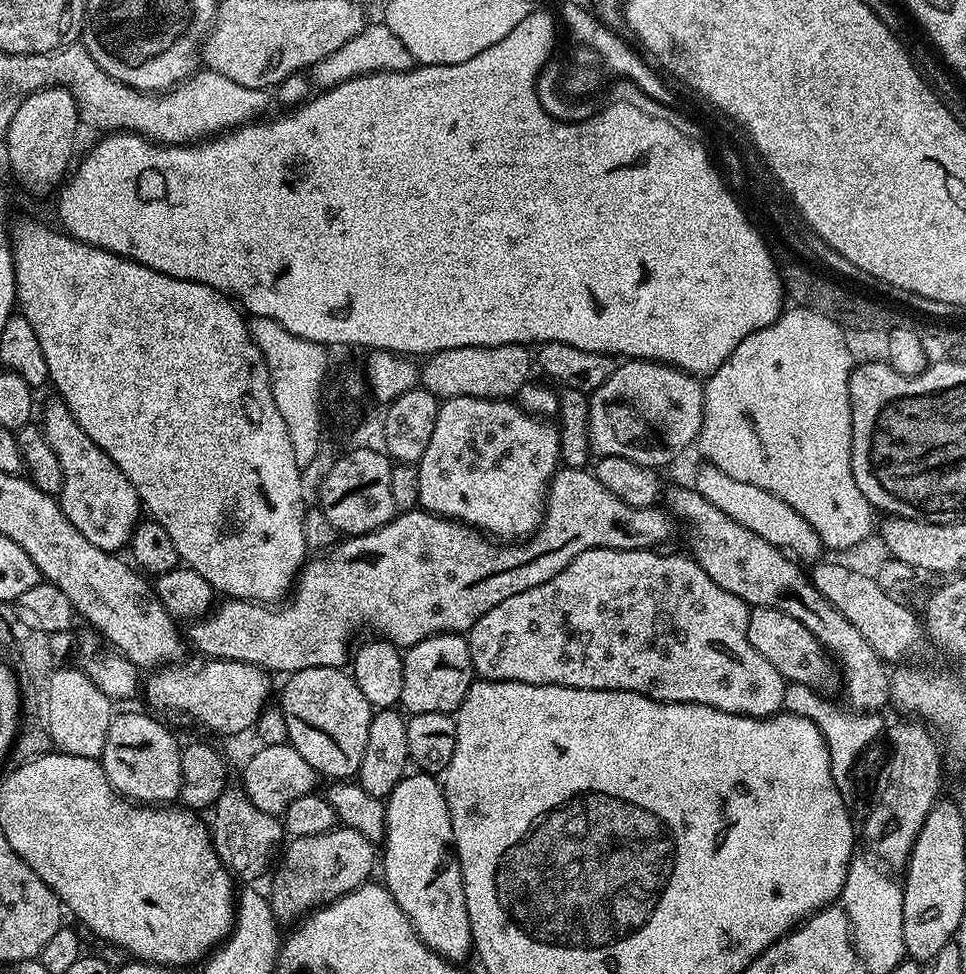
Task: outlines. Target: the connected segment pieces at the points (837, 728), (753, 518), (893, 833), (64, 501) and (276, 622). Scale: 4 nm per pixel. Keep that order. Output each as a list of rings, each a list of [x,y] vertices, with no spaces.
[[[785,683],[782,702],[784,708],[789,712],[797,712],[800,716],[810,718],[818,726],[822,738],[828,747],[830,754],[830,770],[832,780],[837,788],[847,789],[848,771],[856,764],[856,759],[860,756],[860,751],[867,746],[871,740],[876,740],[885,735],[886,723],[884,724],[883,715],[874,712],[853,712],[839,708],[836,704],[831,704],[828,700],[823,700],[821,693],[815,688],[805,684]]]
[[[704,462],[701,465],[692,484],[696,492],[702,494],[711,505],[722,510],[727,517],[733,518],[739,525],[753,530],[759,537],[765,538],[778,548],[789,551],[801,561],[814,562],[821,557],[819,555],[823,554],[824,547],[820,535],[792,506],[782,502],[769,491],[759,489],[758,486],[735,481],[713,464]]]
[[[904,718],[901,721],[901,724],[893,728],[891,725],[887,729],[886,740],[892,743],[892,753],[880,772],[880,781],[876,784],[876,801],[864,820],[864,832],[862,828],[862,840],[868,843],[869,850],[873,852],[871,855],[881,865],[897,870],[907,865],[908,855],[930,810],[941,799],[940,779],[946,773],[939,739],[915,719]]]
[[[53,398],[45,406],[42,431],[62,465],[62,490],[58,499],[60,509],[70,518],[74,530],[78,530],[86,542],[94,542],[98,550],[116,554],[121,551],[119,548],[127,549],[142,519],[140,495],[130,478],[126,478],[126,474],[114,466],[110,454],[103,452],[94,438],[78,426],[63,400]]]
[[[557,468],[554,500],[555,496],[556,520],[541,520],[540,527],[531,536],[511,546],[497,546],[467,524],[449,520],[447,516],[436,516],[423,510],[401,512],[386,522],[386,526],[361,536],[341,539],[323,554],[317,555],[320,556],[317,560],[309,559],[300,570],[290,598],[275,606],[258,604],[255,600],[225,599],[220,602],[224,604],[217,603],[207,616],[197,619],[189,627],[193,628],[186,632],[187,639],[191,647],[193,644],[198,651],[204,652],[200,654],[205,657],[250,662],[269,674],[291,674],[318,666],[344,668],[350,660],[352,639],[363,628],[369,628],[372,634],[390,641],[401,650],[413,648],[418,642],[443,632],[467,634],[474,622],[478,622],[482,614],[494,610],[498,602],[506,602],[506,598],[522,594],[522,590],[530,590],[530,586],[542,586],[542,582],[550,582],[554,574],[570,566],[570,562],[574,562],[574,558],[586,550],[652,550],[664,546],[660,544],[666,543],[672,536],[674,520],[663,507],[626,506],[626,502],[610,494],[610,490],[598,482],[595,471],[588,468]]]

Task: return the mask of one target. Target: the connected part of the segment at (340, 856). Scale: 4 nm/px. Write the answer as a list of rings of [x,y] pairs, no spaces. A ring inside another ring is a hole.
[[[337,826],[331,828],[326,834],[317,836],[298,836],[289,839],[283,845],[282,855],[275,865],[274,873],[276,877],[272,880],[272,892],[270,891],[270,901],[273,914],[280,922],[292,920],[299,921],[308,915],[309,912],[325,905],[333,904],[338,897],[344,896],[347,892],[352,892],[359,888],[361,884],[369,879],[372,867],[378,864],[378,848],[369,842],[358,830]]]

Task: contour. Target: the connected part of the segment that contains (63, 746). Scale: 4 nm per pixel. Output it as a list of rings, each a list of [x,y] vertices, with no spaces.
[[[57,667],[50,678],[50,734],[52,743],[67,756],[95,760],[104,753],[114,704],[79,667]]]

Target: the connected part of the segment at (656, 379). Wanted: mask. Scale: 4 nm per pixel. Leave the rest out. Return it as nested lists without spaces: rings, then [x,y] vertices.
[[[629,360],[617,363],[614,374],[610,374],[610,378],[606,378],[606,382],[602,382],[602,386],[598,386],[590,394],[588,401],[588,413],[590,420],[588,422],[588,447],[592,449],[597,457],[613,456],[614,458],[630,458],[630,462],[638,462],[647,468],[663,469],[663,464],[668,464],[671,460],[676,460],[688,447],[697,443],[700,435],[700,427],[702,426],[702,418],[704,417],[704,384],[697,377],[692,376],[689,372],[683,372],[680,368],[673,368],[670,364],[660,364],[657,360]]]

